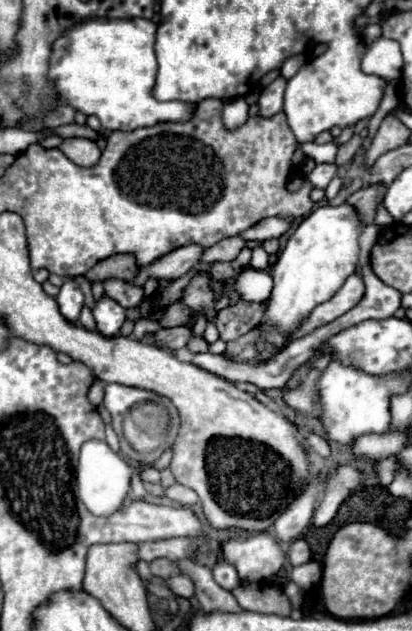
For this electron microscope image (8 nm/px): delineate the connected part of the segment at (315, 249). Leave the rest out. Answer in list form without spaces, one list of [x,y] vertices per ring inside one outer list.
[[[349,204],[319,206],[299,224],[273,266],[275,286],[269,296],[269,308],[259,324],[261,340],[257,342],[257,350],[261,350],[263,342],[273,342],[277,346],[285,344],[289,330],[295,330],[297,322],[301,322],[313,306],[329,300],[345,284],[359,264],[361,232],[361,216]]]

